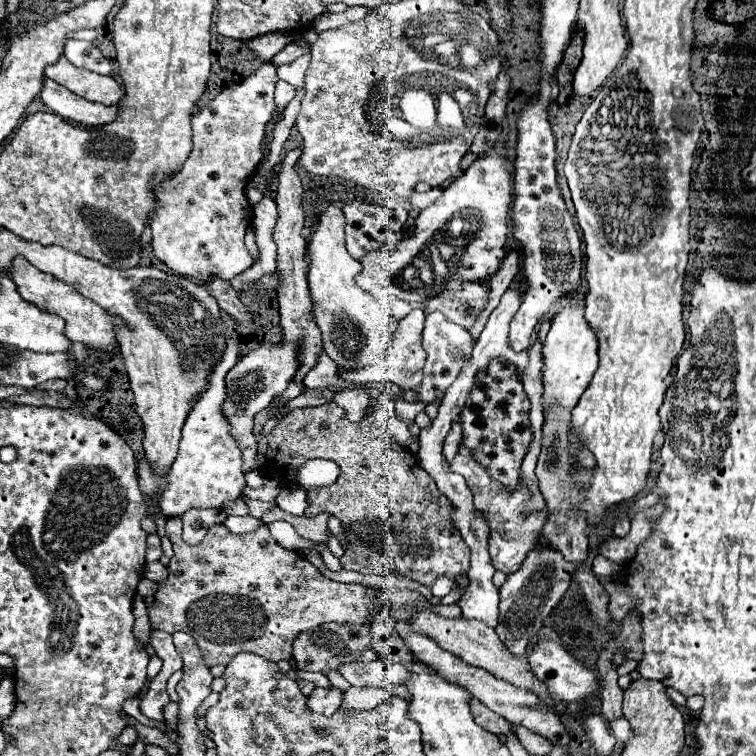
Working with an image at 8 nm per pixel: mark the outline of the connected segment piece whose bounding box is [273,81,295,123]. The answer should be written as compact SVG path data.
M279 81L277 83L277 91L275 91L275 117L273 117L273 123L279 123L283 119L283 109L287 107L287 103L295 97L295 87L289 85L287 81Z

